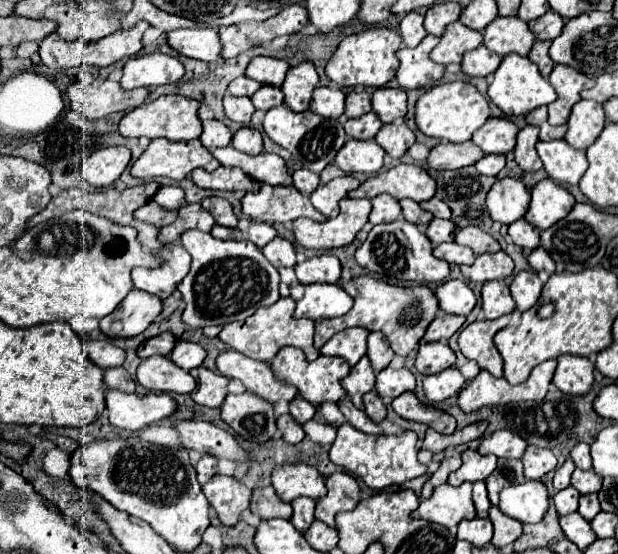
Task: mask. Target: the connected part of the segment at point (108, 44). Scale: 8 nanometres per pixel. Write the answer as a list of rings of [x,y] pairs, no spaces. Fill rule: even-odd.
[[[139,21],[135,27],[131,29],[125,29],[125,31],[117,31],[109,37],[103,37],[99,41],[83,41],[83,39],[77,39],[77,41],[63,41],[63,39],[57,39],[55,33],[47,35],[41,43],[39,43],[39,55],[41,55],[41,61],[47,65],[47,67],[77,67],[77,65],[97,65],[97,67],[107,67],[123,57],[133,57],[141,51],[141,37],[145,33],[145,29],[149,27],[149,23],[145,21]]]

